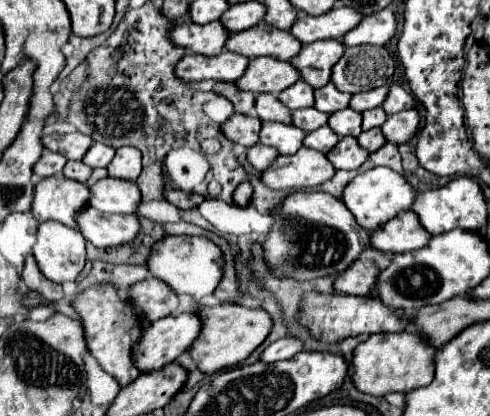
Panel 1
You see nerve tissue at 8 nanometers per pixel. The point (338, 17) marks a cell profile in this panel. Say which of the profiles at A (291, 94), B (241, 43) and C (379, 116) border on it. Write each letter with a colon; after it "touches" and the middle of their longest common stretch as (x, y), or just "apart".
A: apart
B: touches (296, 37)
C: apart

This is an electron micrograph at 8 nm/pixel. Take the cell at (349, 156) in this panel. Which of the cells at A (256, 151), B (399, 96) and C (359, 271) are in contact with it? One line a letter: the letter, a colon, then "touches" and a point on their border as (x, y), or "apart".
A: apart
B: apart
C: apart

